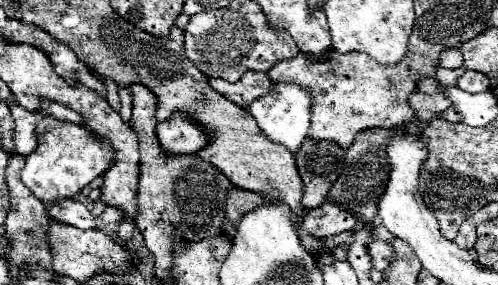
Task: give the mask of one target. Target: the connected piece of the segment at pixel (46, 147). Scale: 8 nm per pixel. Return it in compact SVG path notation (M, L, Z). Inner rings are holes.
M44 115L44 119L36 125L38 149L26 157L26 165L22 169L24 185L40 199L48 203L56 203L62 199L72 199L80 193L92 179L104 175L114 165L114 149L112 143L84 125L62 123L52 115Z

